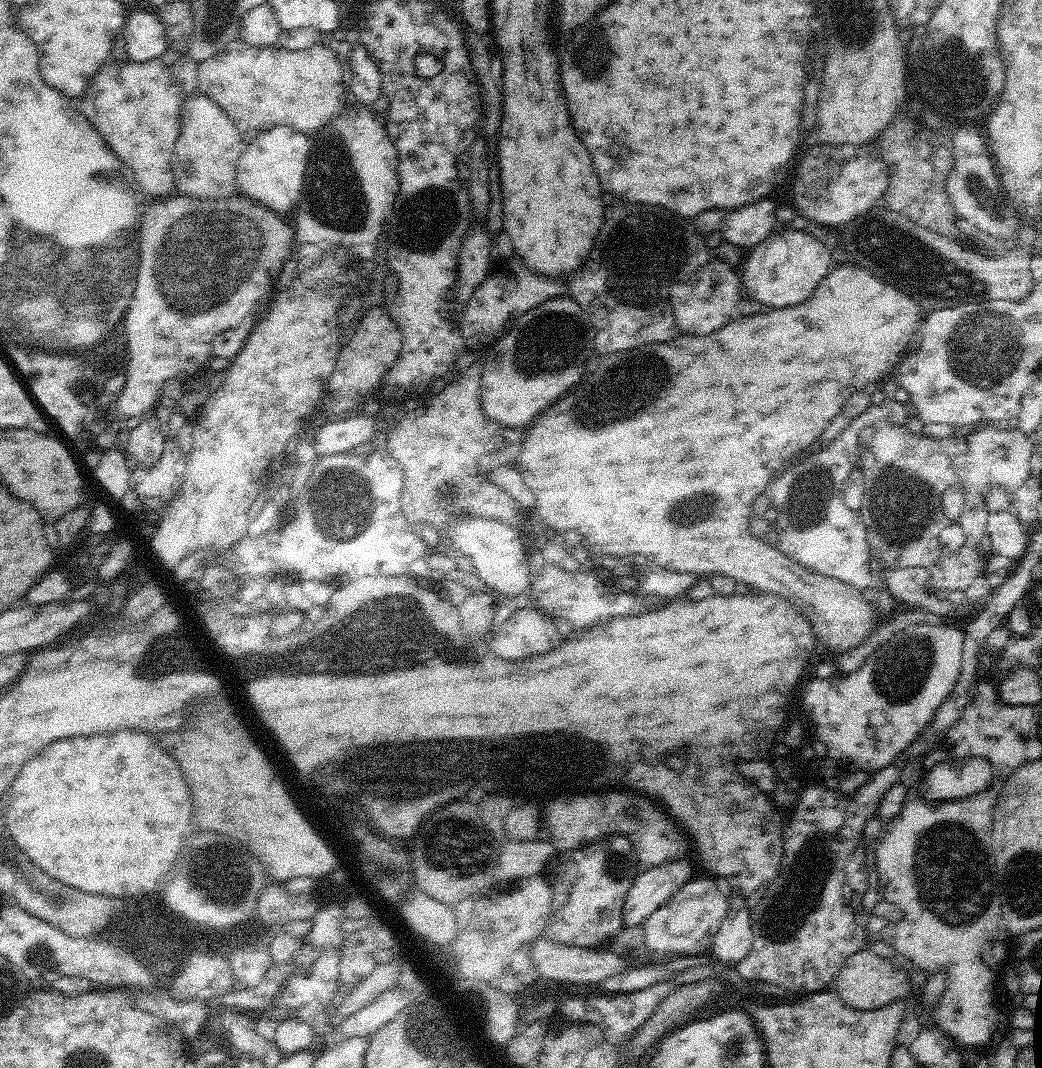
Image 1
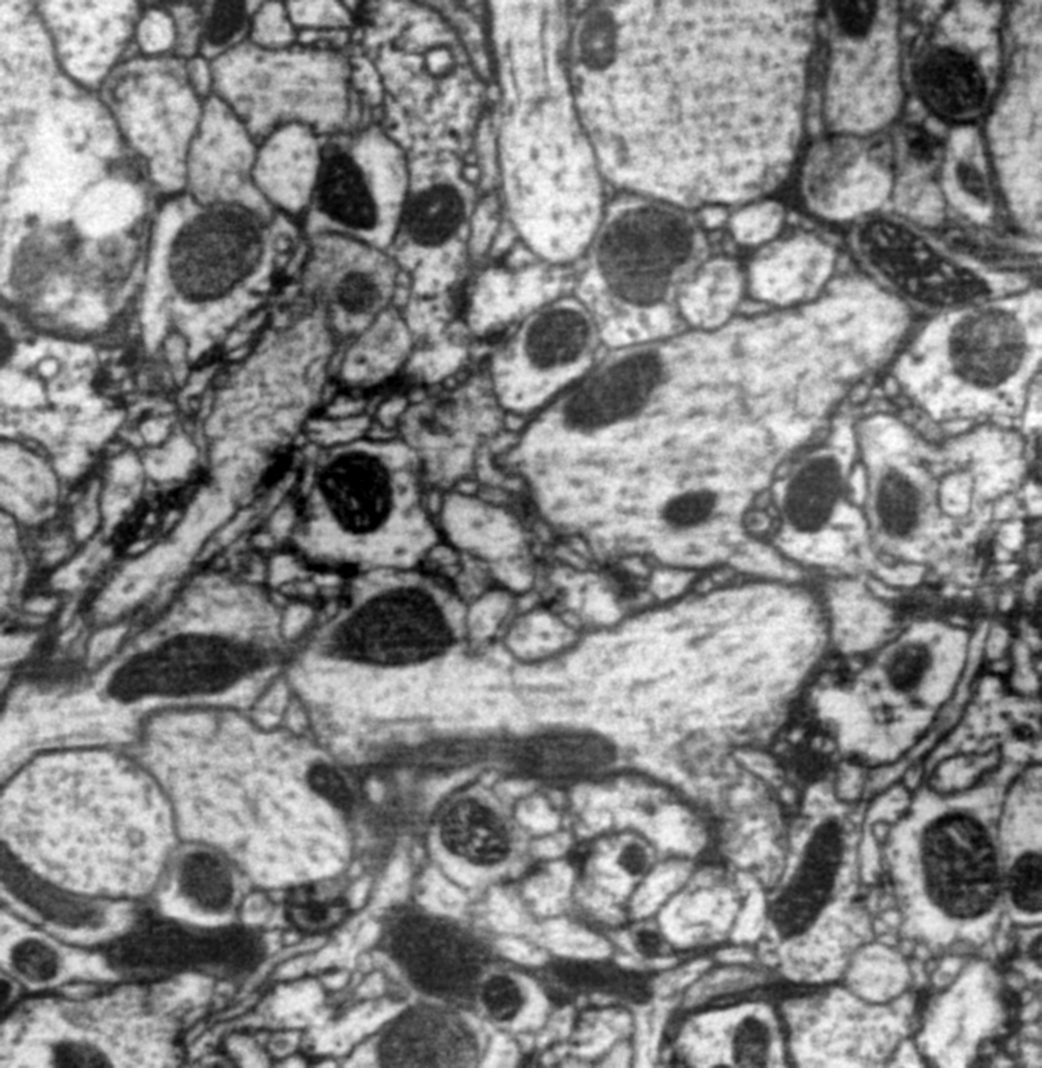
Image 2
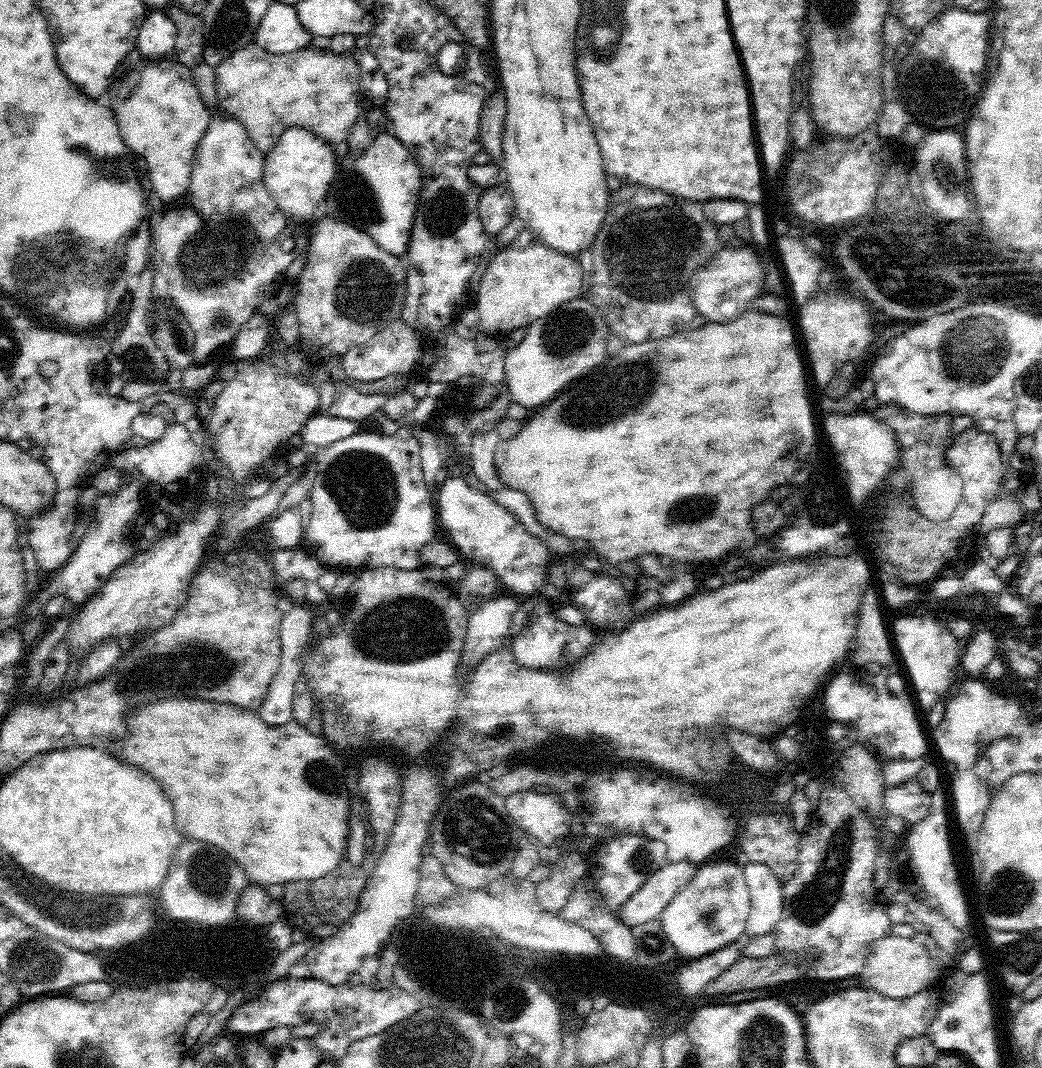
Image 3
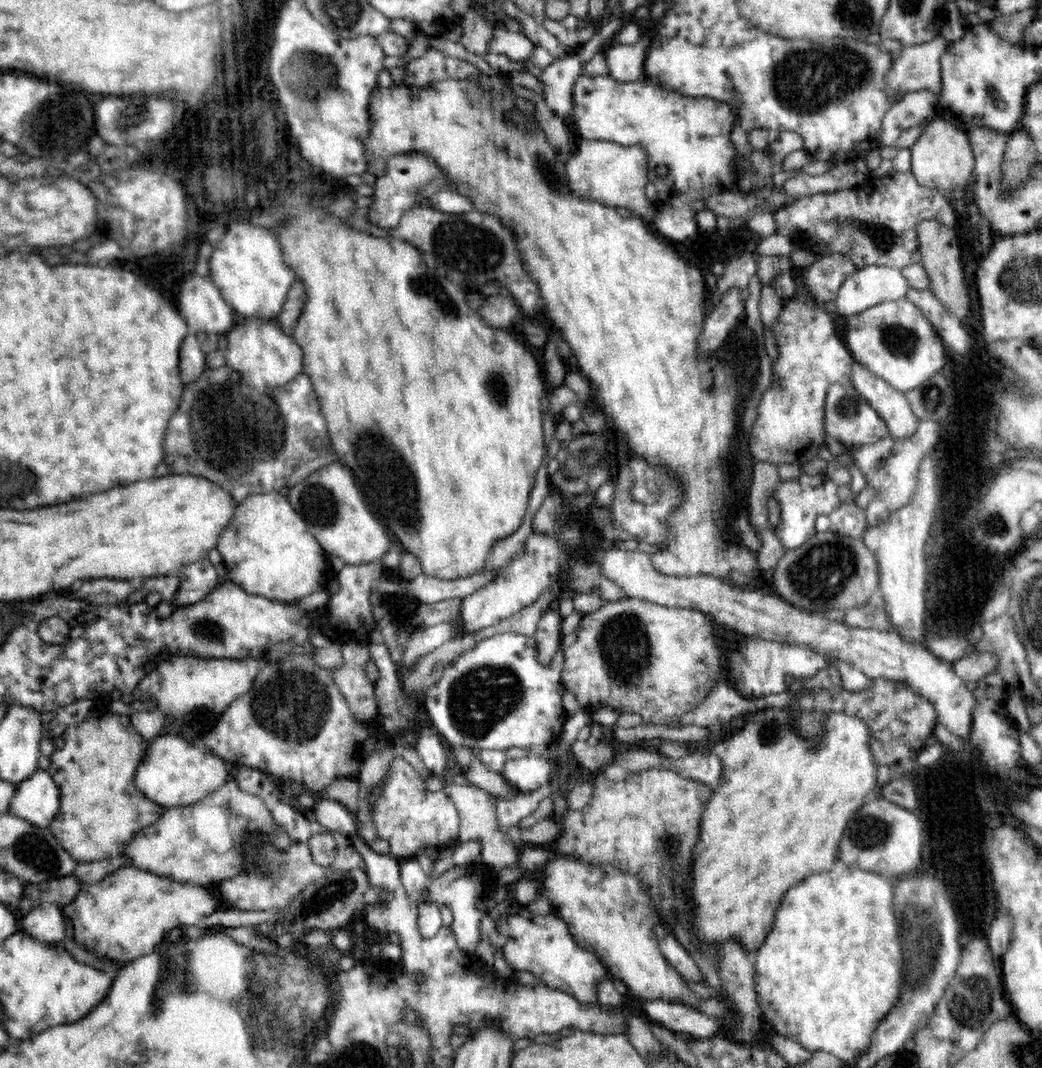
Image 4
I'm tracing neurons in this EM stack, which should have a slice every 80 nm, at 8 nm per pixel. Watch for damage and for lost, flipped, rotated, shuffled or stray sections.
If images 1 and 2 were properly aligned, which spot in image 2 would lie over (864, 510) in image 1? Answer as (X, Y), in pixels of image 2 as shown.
(867, 507)

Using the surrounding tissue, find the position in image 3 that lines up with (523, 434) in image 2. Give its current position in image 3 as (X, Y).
(531, 432)

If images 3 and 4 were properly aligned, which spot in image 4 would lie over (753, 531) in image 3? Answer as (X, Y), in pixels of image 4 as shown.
(512, 318)

